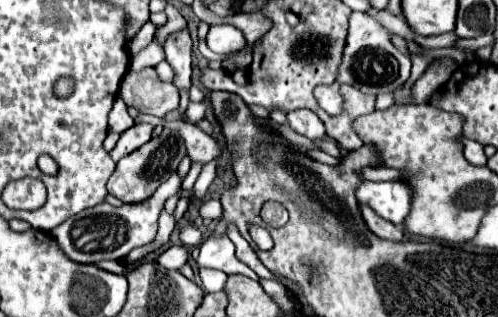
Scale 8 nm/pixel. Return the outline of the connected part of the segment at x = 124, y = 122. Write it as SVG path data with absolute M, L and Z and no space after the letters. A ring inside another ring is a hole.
M117 95L116 102L114 102L114 108L112 108L110 118L108 118L108 128L110 128L112 132L122 134L122 132L124 132L124 130L128 130L132 124L134 124L134 120L132 120L132 116L128 114L126 104L124 104L124 102L122 102L122 98Z

